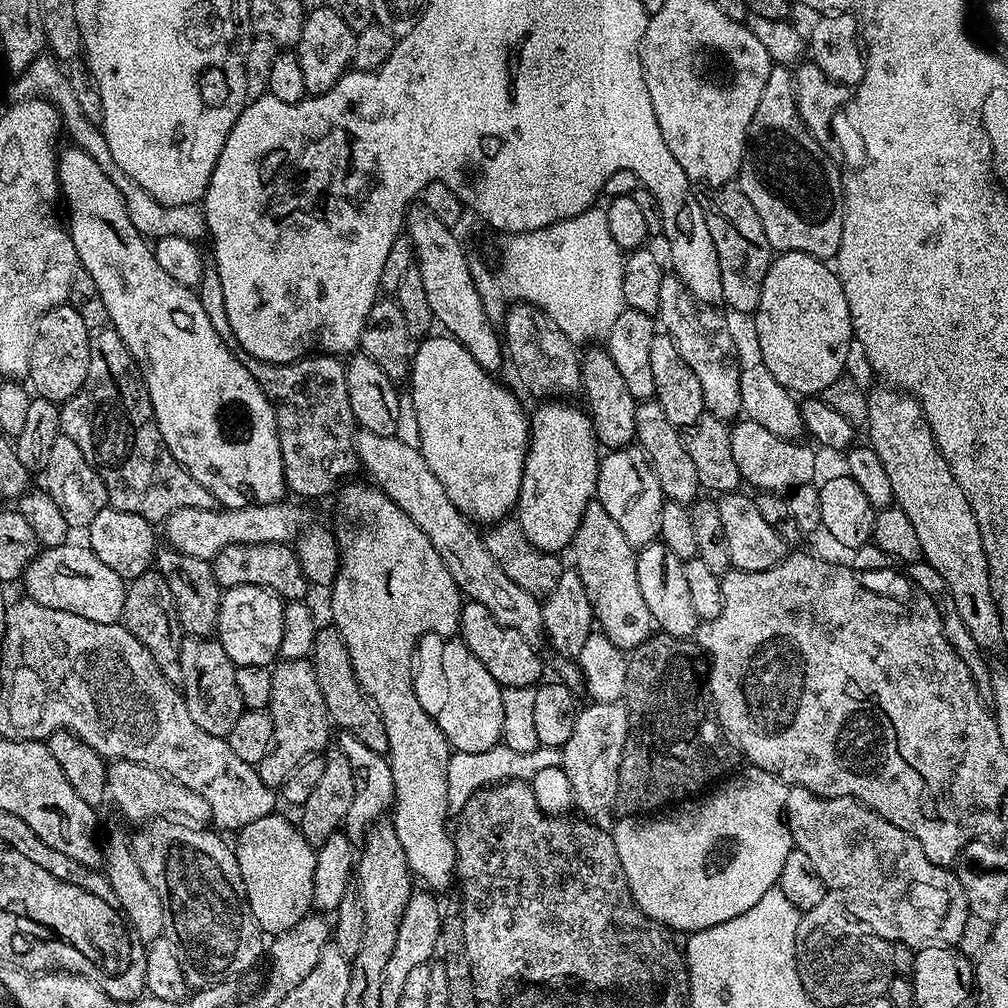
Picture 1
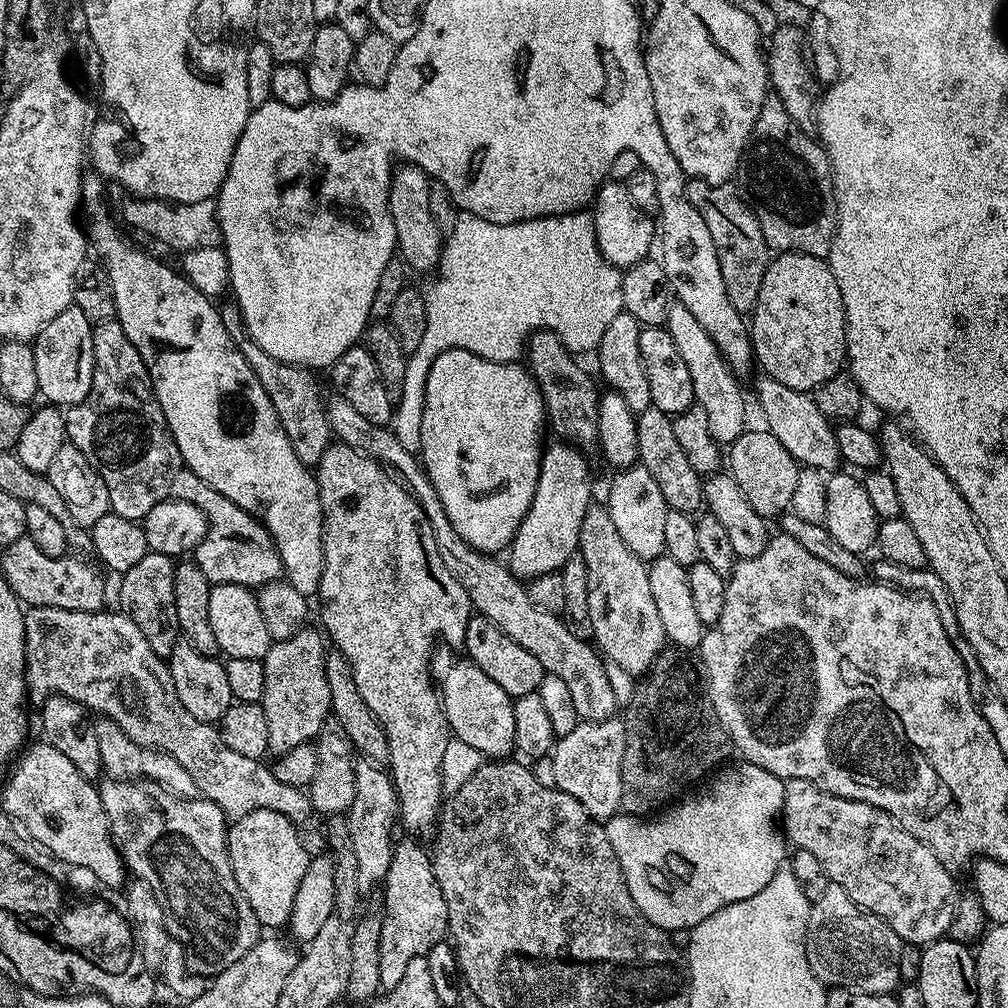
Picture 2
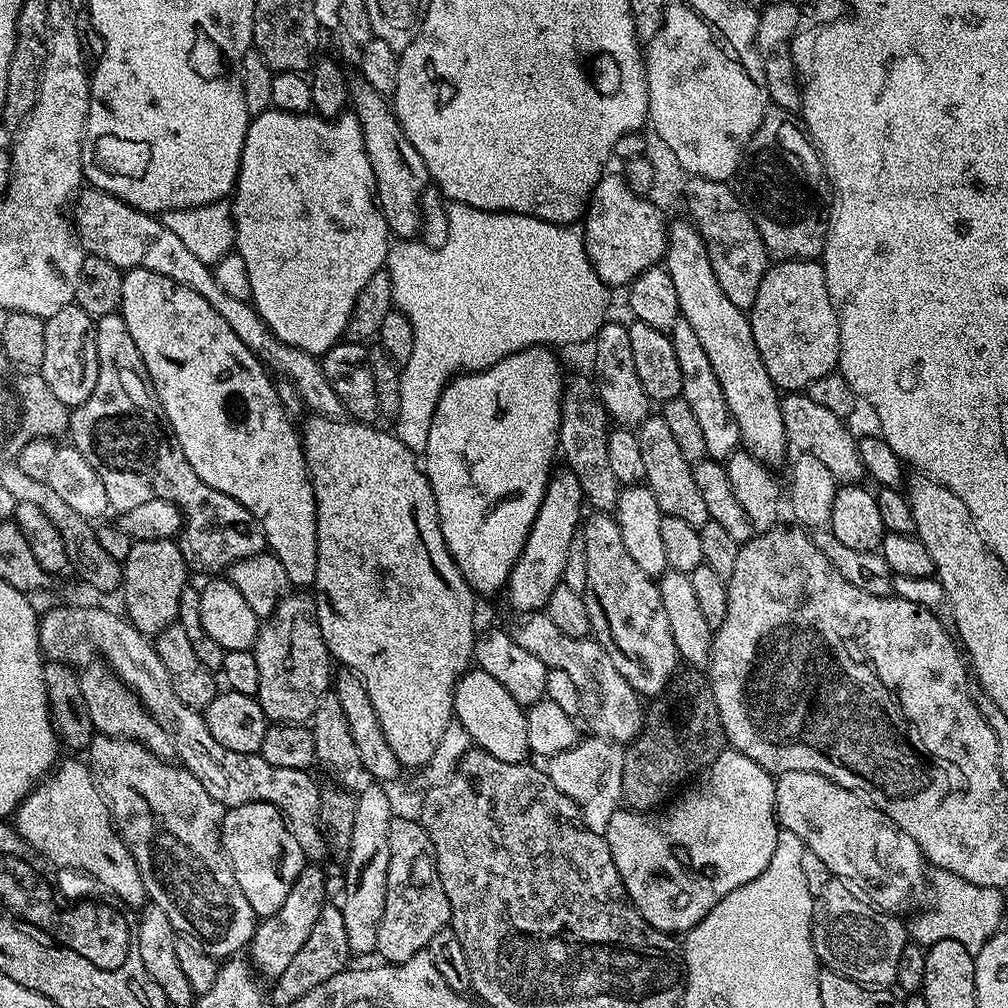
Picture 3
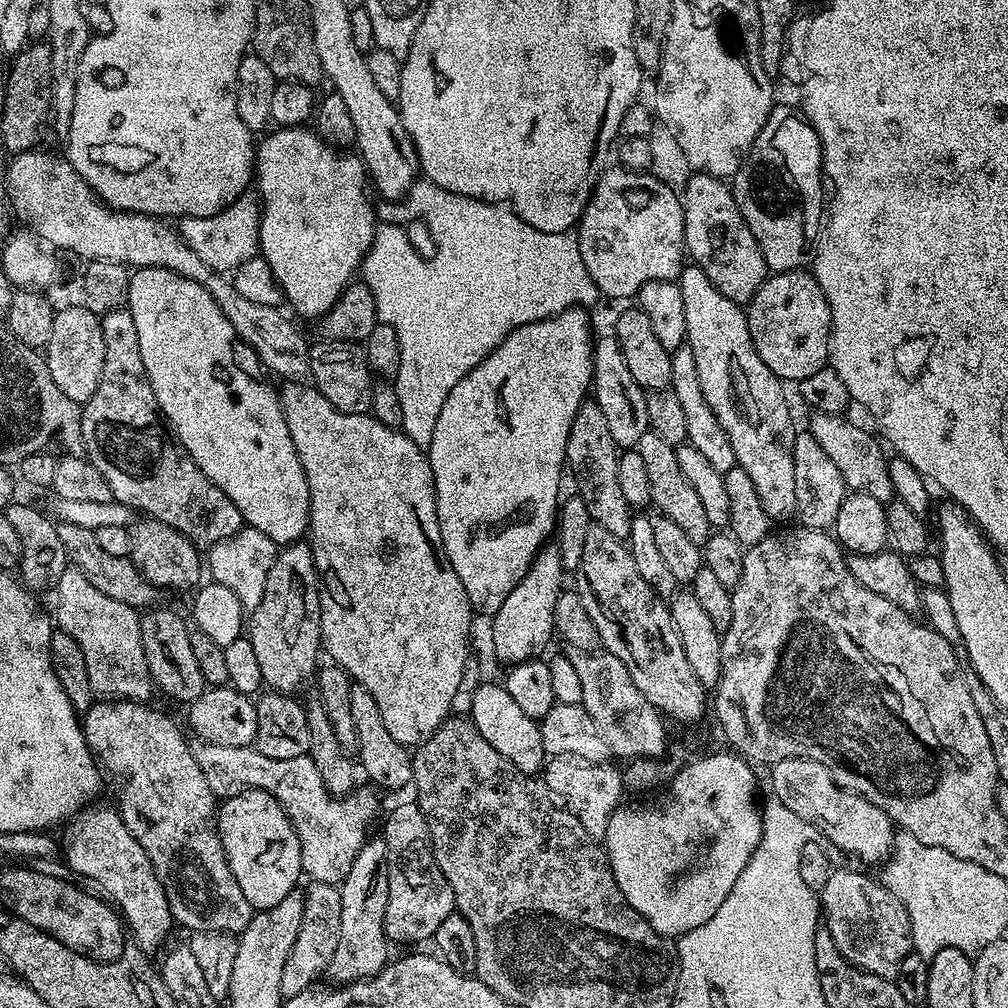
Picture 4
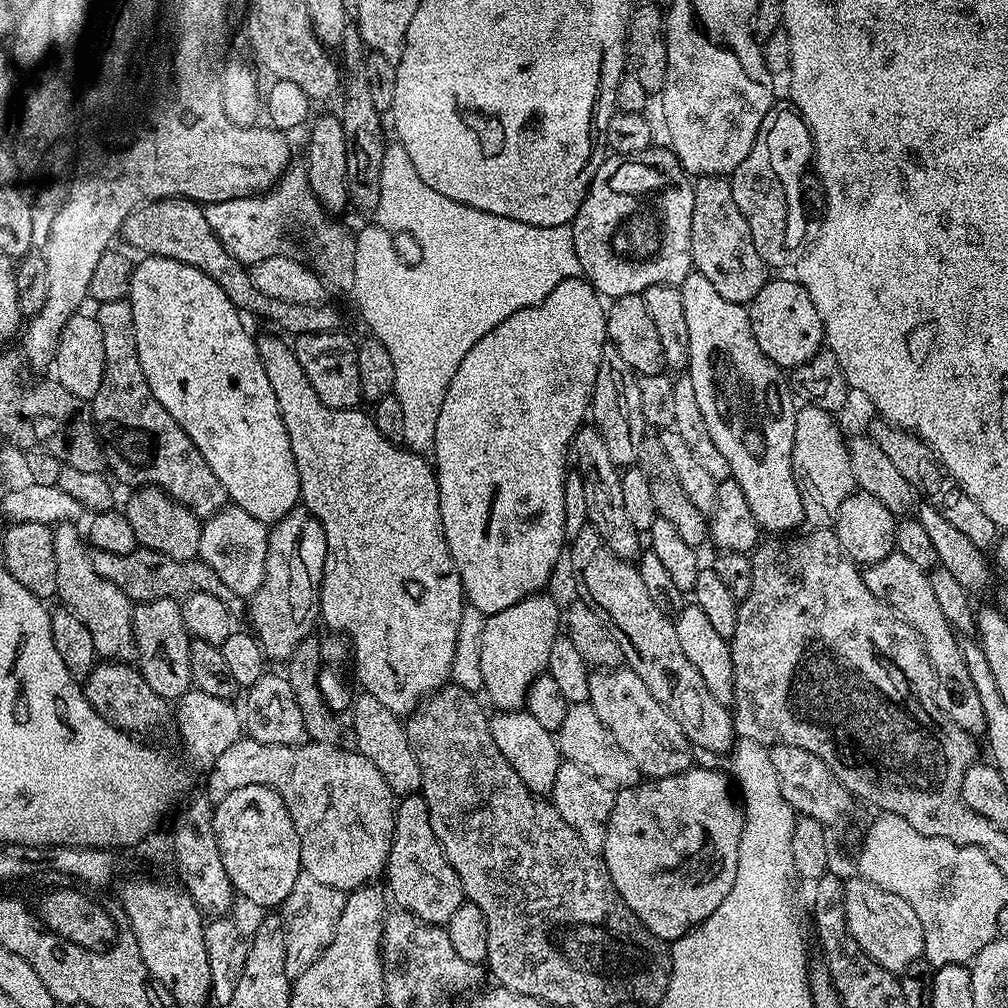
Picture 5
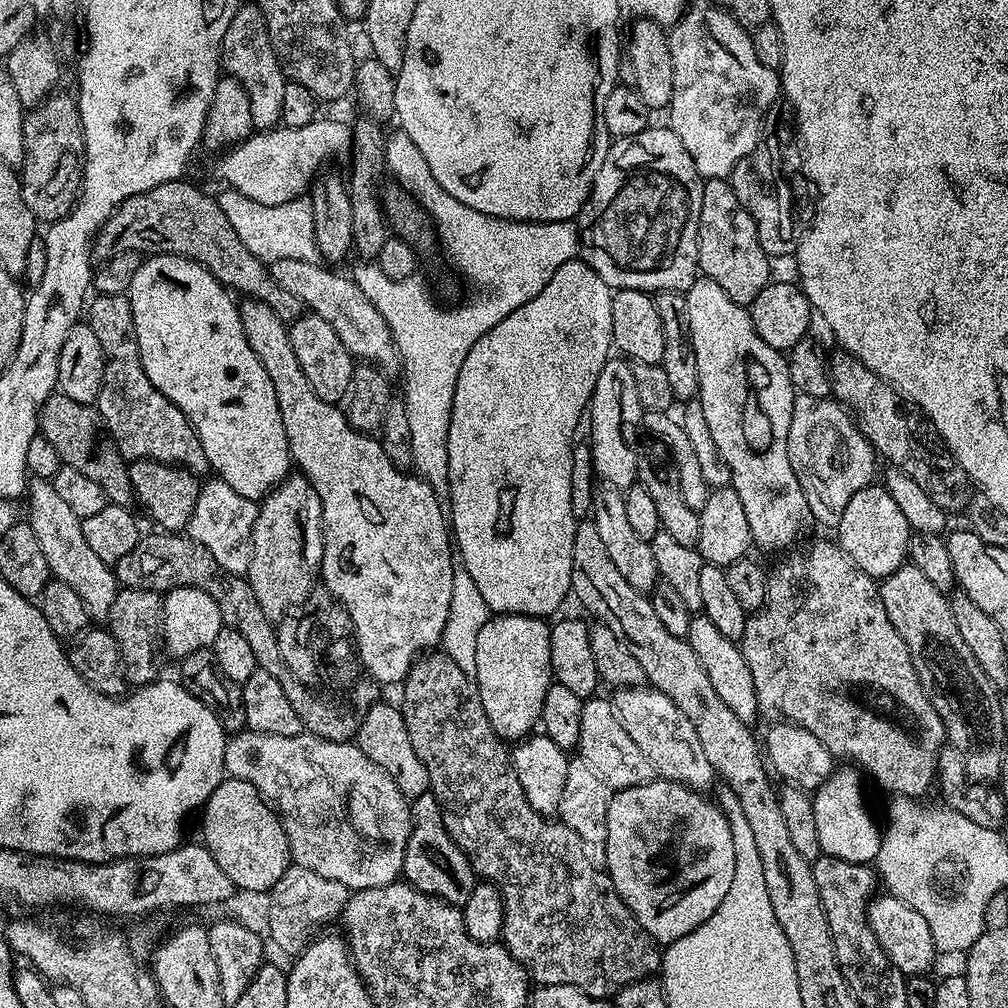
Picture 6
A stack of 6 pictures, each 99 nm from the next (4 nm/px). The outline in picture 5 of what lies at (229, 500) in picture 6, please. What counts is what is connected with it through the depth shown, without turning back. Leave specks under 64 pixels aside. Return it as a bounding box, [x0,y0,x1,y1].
[199,503,269,598]

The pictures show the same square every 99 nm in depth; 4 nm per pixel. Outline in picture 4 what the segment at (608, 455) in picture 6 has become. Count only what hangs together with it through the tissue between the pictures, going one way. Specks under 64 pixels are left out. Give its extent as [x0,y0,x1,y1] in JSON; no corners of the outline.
[592,334,648,449]

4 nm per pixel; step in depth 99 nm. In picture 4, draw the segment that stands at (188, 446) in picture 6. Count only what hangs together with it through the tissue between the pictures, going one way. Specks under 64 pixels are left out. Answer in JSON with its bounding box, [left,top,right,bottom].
[80,306,245,549]

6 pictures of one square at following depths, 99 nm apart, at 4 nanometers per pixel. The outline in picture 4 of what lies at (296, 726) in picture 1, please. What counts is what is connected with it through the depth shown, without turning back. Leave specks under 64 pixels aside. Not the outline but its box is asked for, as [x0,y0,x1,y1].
[246,542,322,693]

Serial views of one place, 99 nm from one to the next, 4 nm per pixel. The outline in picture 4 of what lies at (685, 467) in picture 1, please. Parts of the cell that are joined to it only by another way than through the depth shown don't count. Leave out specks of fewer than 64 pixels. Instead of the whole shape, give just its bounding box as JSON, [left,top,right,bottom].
[634,430,714,546]

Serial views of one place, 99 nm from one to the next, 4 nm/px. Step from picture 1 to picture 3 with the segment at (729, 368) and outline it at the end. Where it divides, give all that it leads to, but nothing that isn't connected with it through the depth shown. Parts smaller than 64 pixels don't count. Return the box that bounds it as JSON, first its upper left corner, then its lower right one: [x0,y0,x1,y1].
[670,319,741,461]

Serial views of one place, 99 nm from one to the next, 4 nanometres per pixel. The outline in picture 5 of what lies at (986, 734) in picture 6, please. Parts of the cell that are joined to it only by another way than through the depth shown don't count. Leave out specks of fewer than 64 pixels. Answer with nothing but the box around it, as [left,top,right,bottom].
[862,550,988,737]

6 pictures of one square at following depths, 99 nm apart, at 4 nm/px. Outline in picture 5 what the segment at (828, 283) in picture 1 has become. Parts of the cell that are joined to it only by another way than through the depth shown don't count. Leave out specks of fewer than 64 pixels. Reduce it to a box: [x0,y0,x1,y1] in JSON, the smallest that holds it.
[747,279,825,370]

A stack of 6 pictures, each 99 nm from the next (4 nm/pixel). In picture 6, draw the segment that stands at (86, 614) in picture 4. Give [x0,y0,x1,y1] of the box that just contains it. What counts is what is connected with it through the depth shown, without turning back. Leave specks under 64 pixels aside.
[26,479,118,617]

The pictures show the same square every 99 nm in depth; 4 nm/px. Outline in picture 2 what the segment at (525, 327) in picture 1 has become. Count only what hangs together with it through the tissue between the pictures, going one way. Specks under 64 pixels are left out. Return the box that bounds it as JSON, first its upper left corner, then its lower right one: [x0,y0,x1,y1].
[526,332,601,453]

